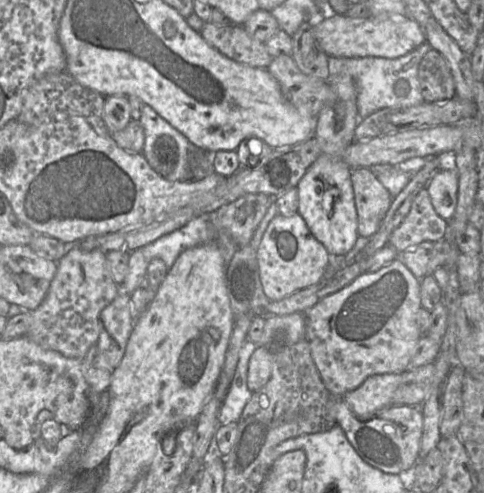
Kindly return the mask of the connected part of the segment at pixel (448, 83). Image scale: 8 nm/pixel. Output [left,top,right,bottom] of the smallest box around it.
[418,49,456,102]

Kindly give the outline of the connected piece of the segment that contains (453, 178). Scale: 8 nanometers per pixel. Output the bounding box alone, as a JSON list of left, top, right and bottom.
[427,164,458,221]

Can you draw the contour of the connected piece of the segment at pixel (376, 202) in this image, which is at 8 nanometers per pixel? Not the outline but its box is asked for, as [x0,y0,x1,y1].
[351,168,395,238]

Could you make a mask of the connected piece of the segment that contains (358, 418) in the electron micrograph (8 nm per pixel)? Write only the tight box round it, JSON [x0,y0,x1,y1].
[334,397,424,475]

